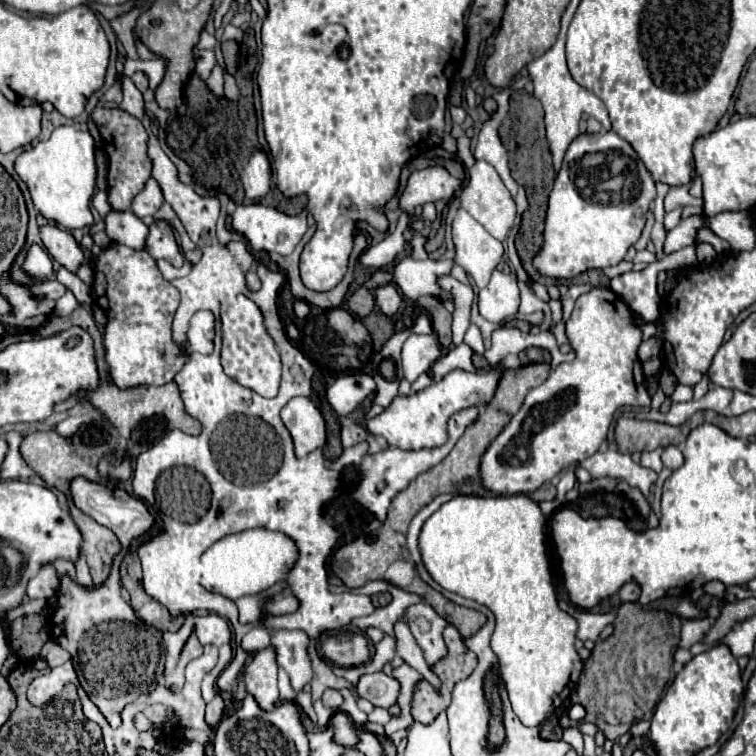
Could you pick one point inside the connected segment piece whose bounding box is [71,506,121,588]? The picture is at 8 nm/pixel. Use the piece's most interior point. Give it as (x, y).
(100, 544)

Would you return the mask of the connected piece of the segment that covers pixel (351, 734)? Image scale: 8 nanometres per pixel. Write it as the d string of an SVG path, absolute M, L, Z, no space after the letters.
M335 712L333 716L333 740L339 746L355 746L359 742L357 728L351 724L345 712Z

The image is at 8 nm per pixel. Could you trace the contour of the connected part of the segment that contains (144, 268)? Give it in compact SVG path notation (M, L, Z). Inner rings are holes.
M113 242L97 254L93 298L107 314L105 360L113 384L125 390L171 382L183 362L171 338L171 322L179 304L179 292L161 278L155 260L145 250L137 252Z

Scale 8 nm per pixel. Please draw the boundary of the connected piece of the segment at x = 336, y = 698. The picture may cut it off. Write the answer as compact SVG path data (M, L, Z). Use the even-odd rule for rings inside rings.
M325 690L325 692L323 692L323 704L325 704L327 708L339 710L341 702L343 702L343 698L341 698L339 690Z

